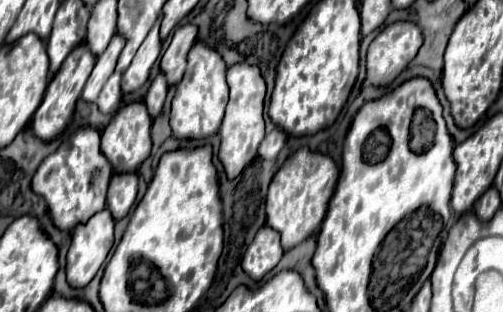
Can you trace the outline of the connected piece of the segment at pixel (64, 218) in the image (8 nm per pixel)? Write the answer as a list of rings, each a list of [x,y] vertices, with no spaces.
[[[92,126],[78,128],[56,152],[46,156],[32,178],[32,190],[44,196],[48,212],[60,230],[72,230],[76,224],[86,222],[92,214],[106,206],[106,188],[112,176],[110,162],[100,150],[100,132]]]

